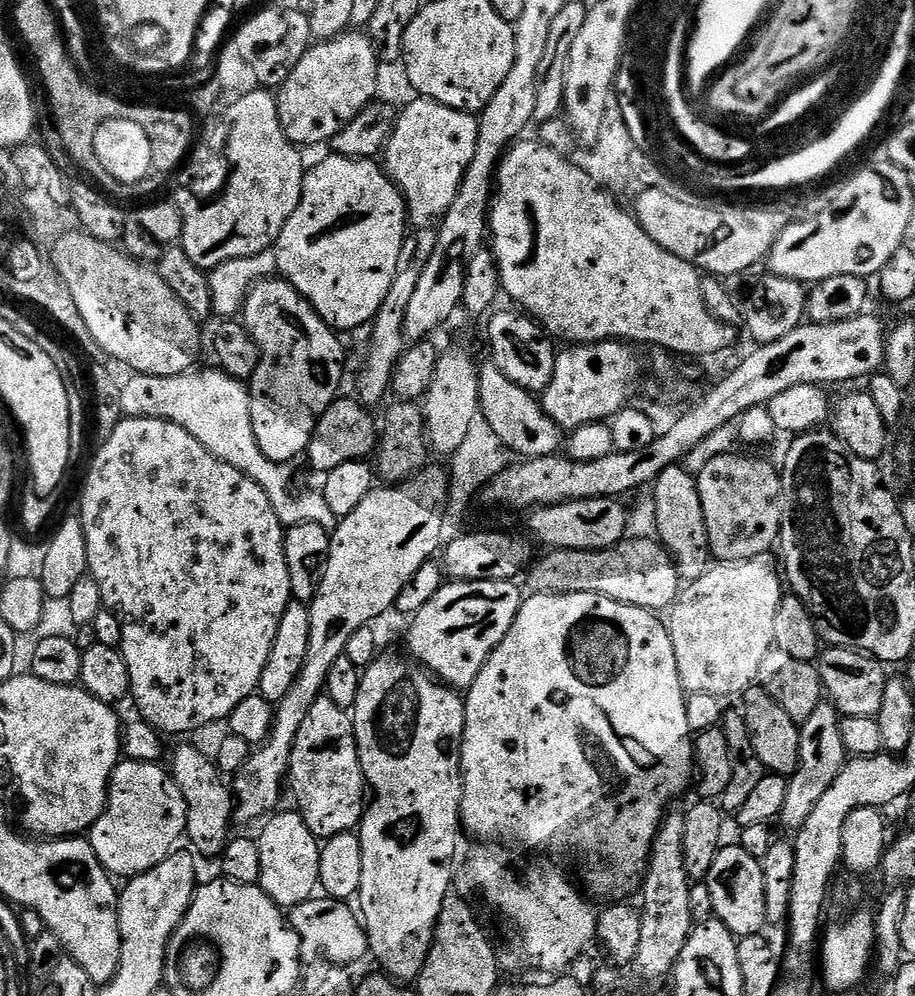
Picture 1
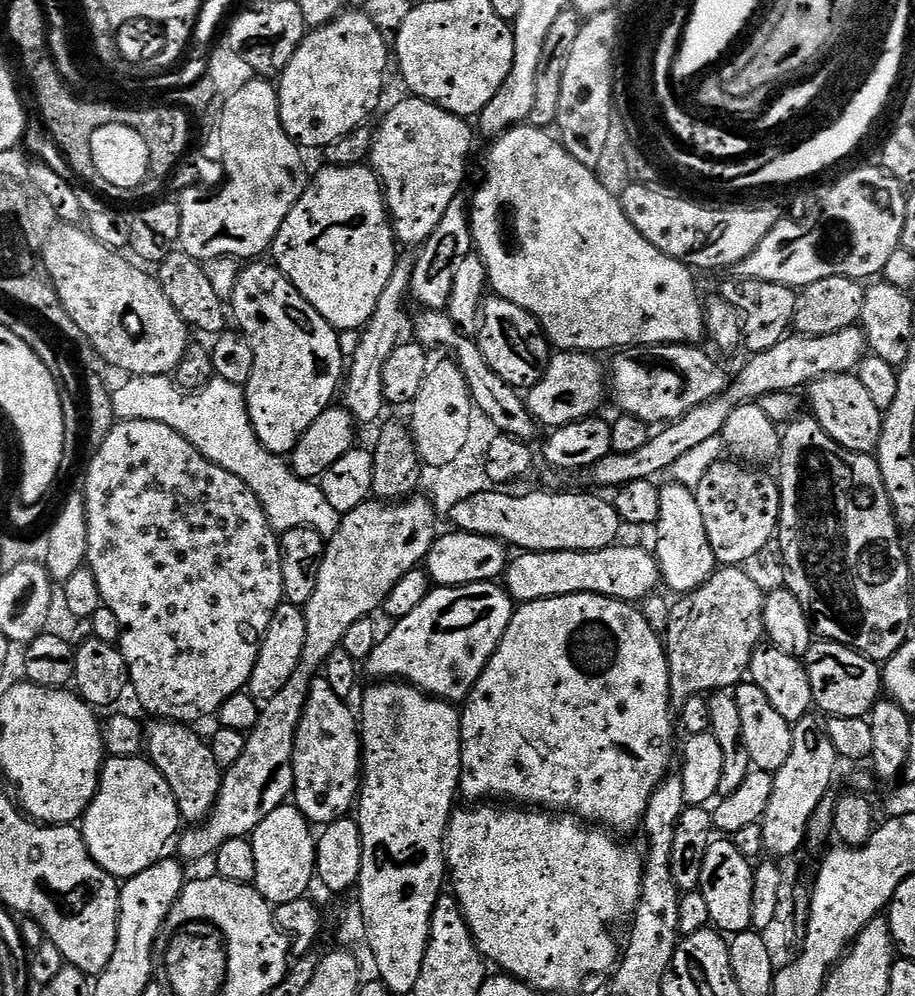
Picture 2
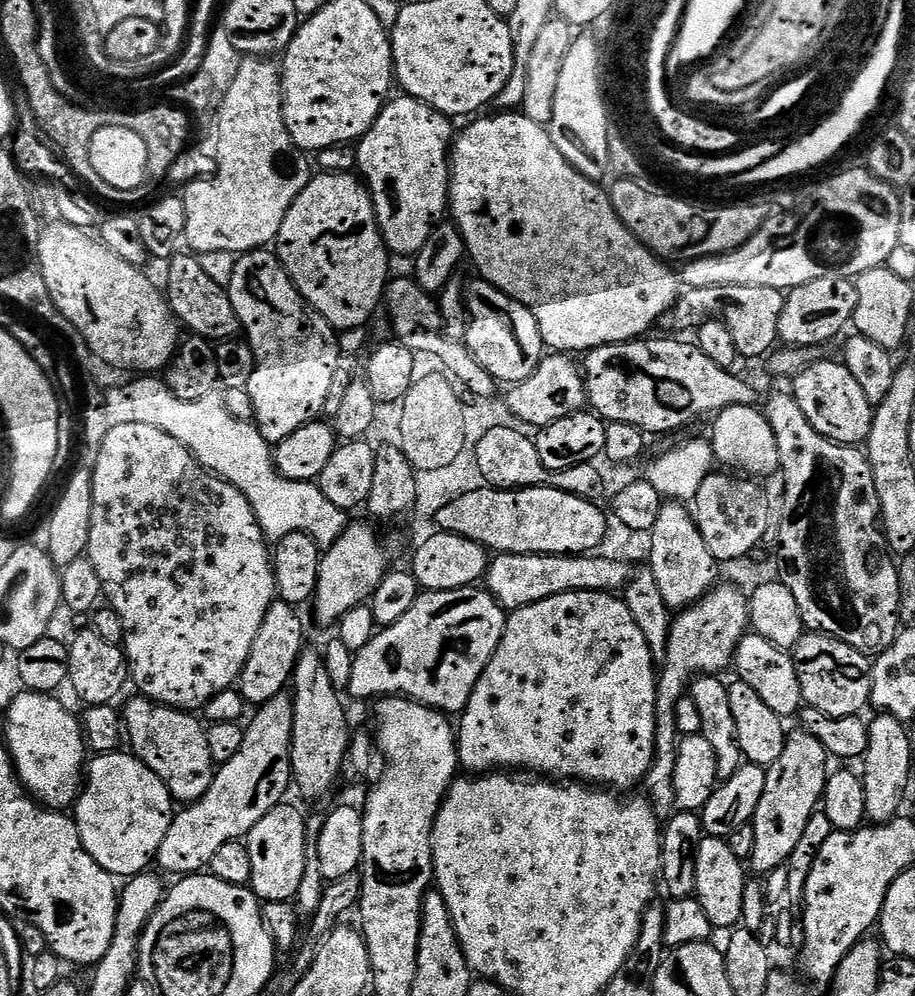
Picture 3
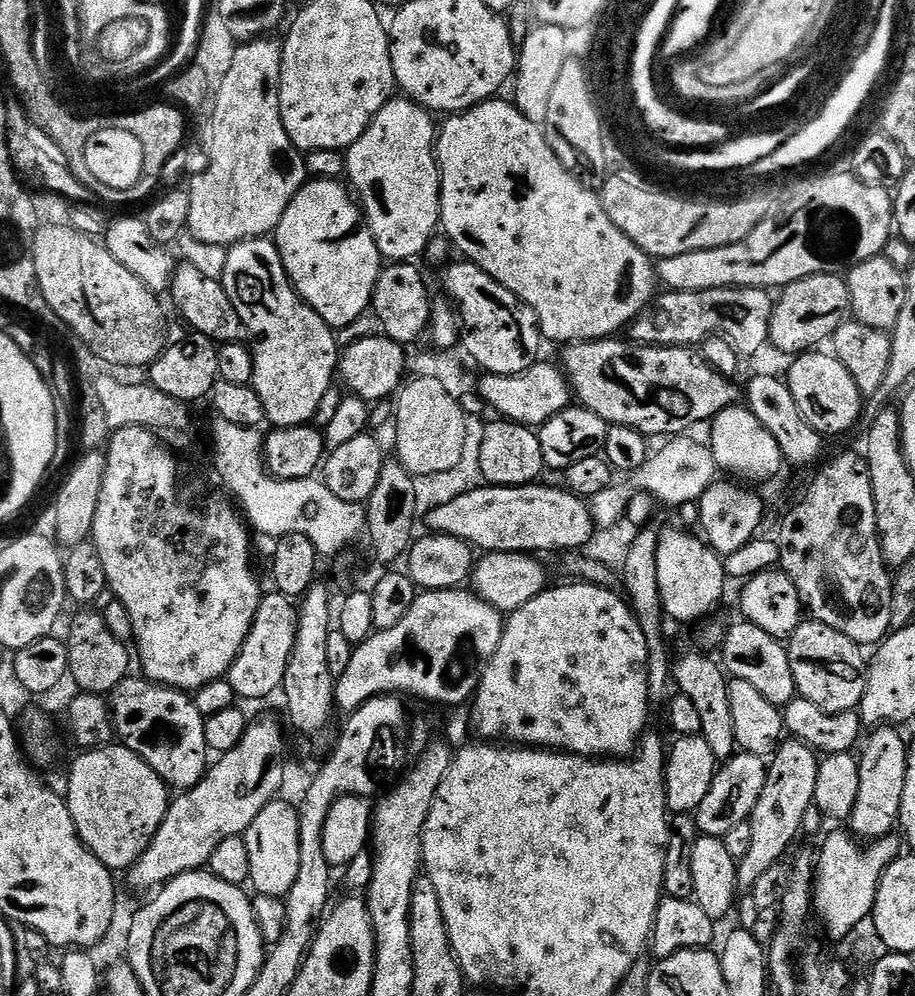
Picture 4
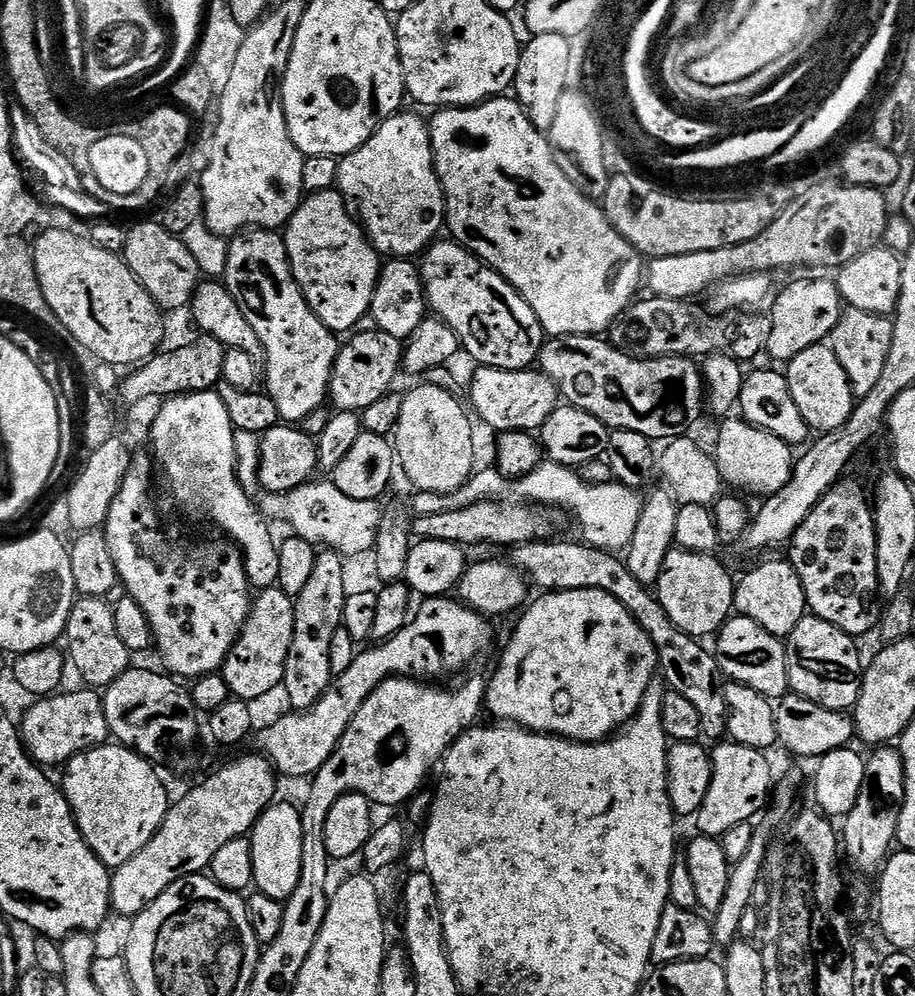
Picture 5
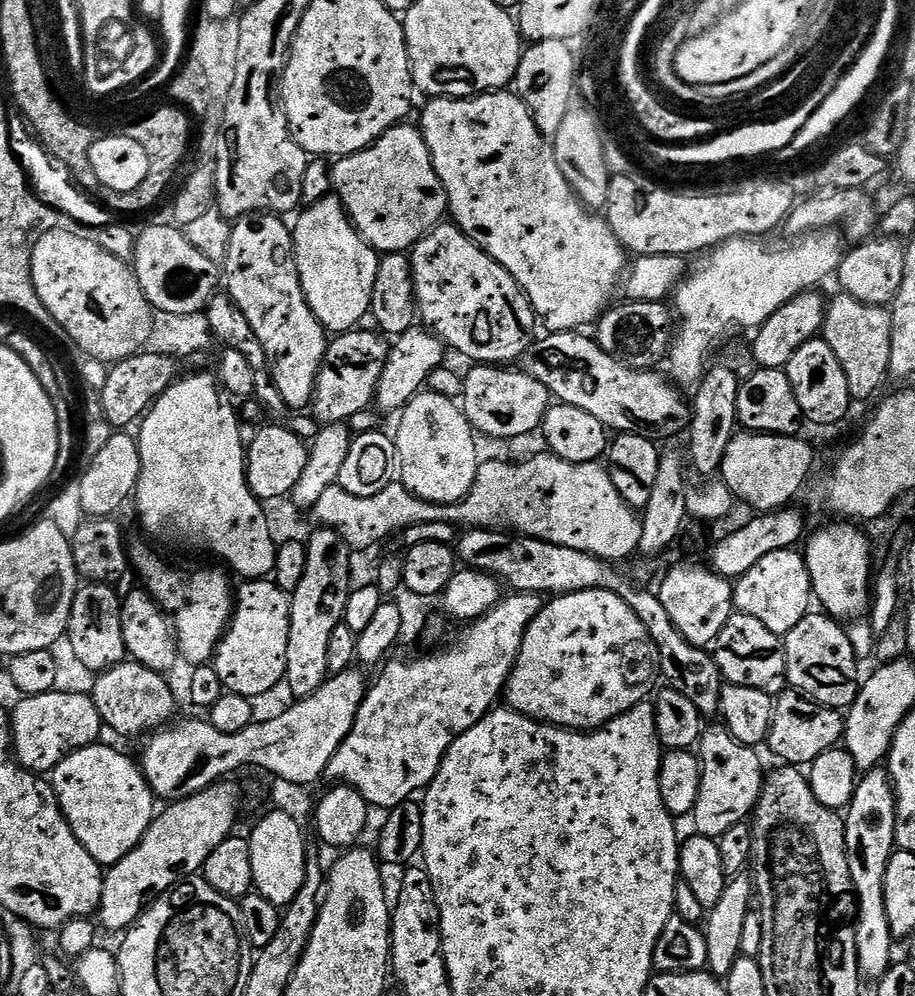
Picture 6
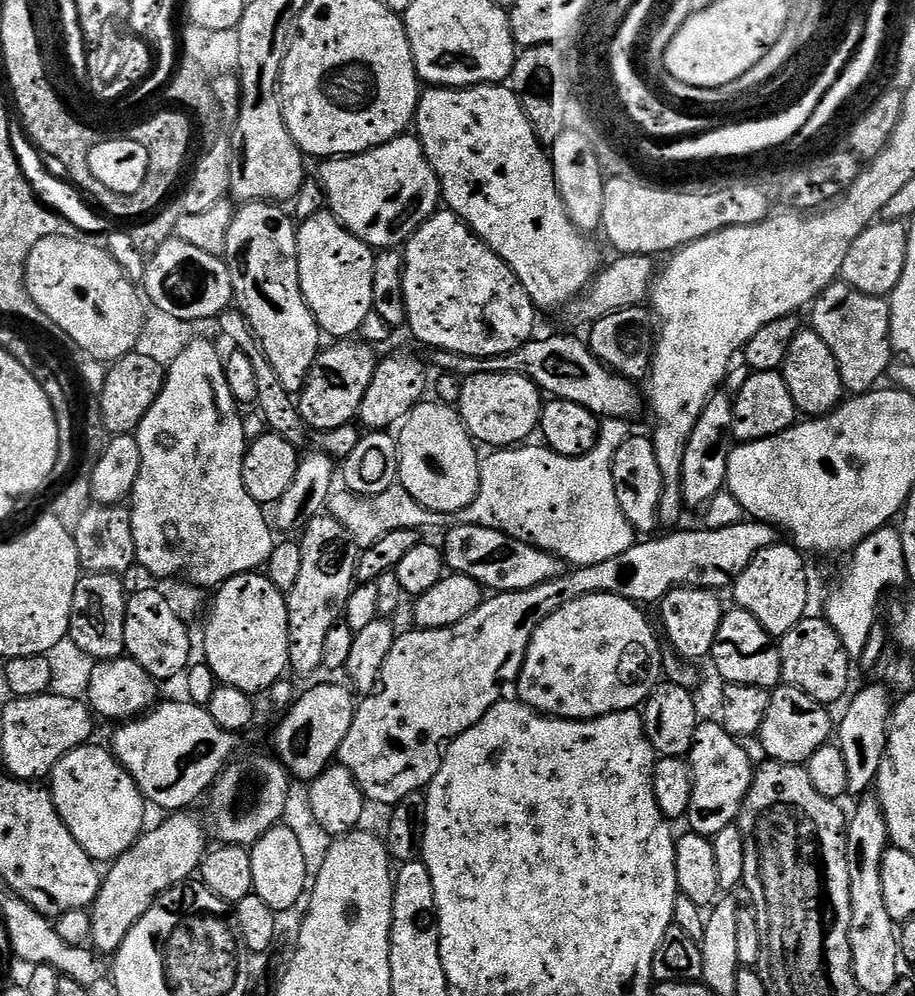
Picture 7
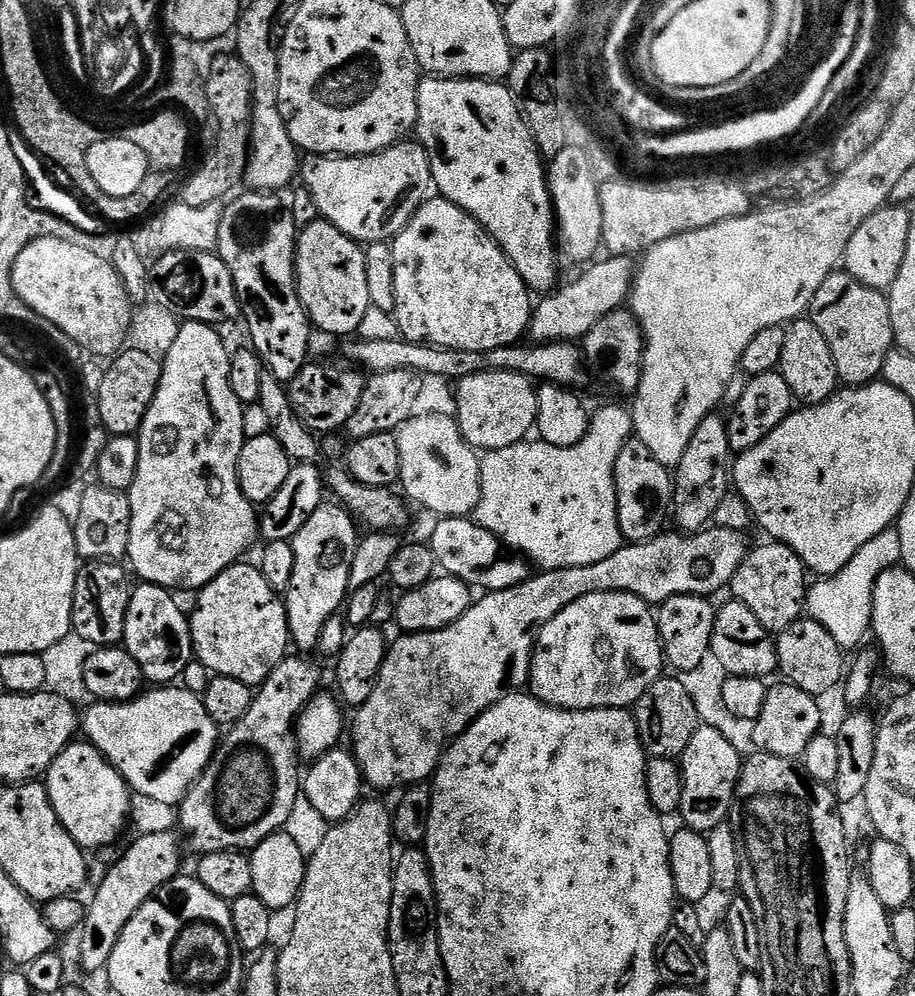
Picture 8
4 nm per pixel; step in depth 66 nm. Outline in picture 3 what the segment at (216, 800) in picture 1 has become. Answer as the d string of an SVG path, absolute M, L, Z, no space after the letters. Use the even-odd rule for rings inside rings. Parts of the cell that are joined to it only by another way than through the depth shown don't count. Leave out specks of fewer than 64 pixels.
M136 694L122 708L126 740L129 745L132 743L132 755L144 761L147 768L154 770L154 774L158 774L158 778L162 778L162 782L170 790L173 801L184 806L201 800L206 790L210 790L218 767L210 754L205 721L199 716L200 721L196 716L199 715L183 708L160 704L143 694Z

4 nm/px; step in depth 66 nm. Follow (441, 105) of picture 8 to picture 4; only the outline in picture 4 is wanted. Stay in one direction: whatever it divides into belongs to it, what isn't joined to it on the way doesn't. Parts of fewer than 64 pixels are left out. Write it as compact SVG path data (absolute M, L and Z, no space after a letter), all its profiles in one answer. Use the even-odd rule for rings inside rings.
M501 98L485 100L483 104L477 104L466 112L457 112L449 115L445 124L438 128L436 141L436 157L440 165L440 222L442 232L450 241L451 247L461 252L465 261L476 264L490 278L494 278L506 290L510 290L524 304L527 304L540 322L540 334L545 341L557 340L560 346L567 346L573 342L586 340L607 340L623 333L628 325L652 303L658 292L658 272L653 261L614 222L610 220L610 214L602 206L599 195L593 189L588 188L575 174L568 172L566 166L556 157L556 149L550 143L545 129L541 125L530 122L516 107L515 103L508 104Z

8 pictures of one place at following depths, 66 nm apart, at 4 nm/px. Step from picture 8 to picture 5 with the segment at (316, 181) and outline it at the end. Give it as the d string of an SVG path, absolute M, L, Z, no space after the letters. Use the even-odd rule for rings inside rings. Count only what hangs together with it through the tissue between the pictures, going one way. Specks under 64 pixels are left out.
M401 110L388 120L381 120L376 133L361 148L339 161L339 191L353 205L356 203L360 207L358 216L372 247L388 258L419 257L441 235L446 224L444 187L432 156L432 133L426 120L408 111Z

